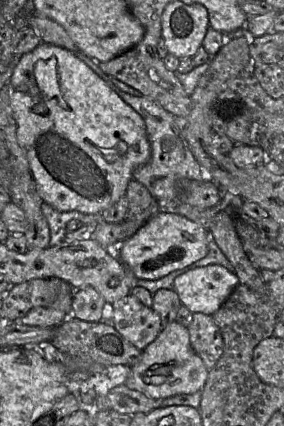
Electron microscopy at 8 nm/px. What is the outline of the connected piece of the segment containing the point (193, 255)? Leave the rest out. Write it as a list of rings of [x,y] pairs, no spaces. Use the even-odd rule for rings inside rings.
[[[158,212],[123,243],[119,259],[138,279],[155,281],[203,259],[207,253],[207,229],[182,215]]]

